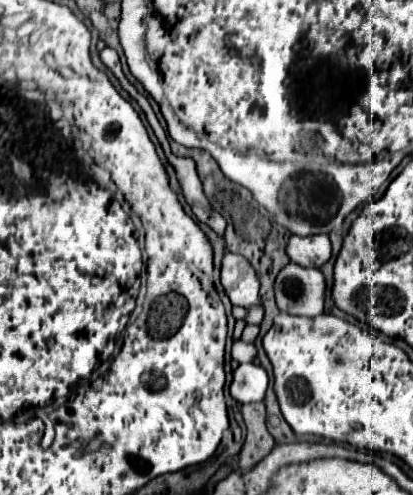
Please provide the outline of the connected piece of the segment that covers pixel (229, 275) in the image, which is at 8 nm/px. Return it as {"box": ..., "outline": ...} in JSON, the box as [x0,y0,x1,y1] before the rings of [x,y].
{"box":[221,253,261,307],"outline":[[[227,253],[221,265],[221,283],[231,299],[233,305],[241,307],[253,307],[261,305],[261,281],[243,255]]]}

